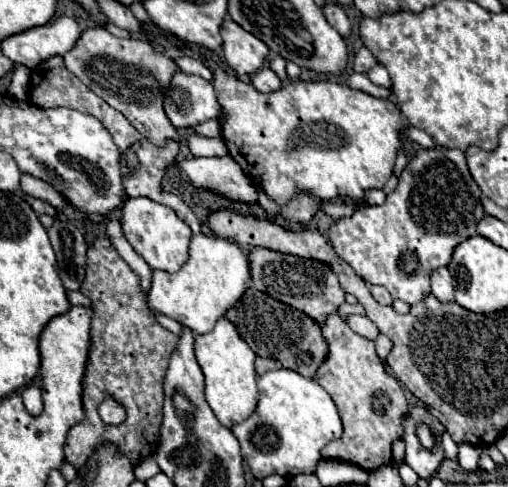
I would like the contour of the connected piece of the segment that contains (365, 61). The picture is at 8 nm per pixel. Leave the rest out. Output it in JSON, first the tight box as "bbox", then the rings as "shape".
{"bbox":[353,47,377,73],"shape":[[[363,47],[363,49],[355,55],[355,59],[353,59],[353,69],[355,69],[357,73],[367,73],[375,63],[377,63],[377,61],[373,59],[371,51],[369,51],[367,47]]]}

